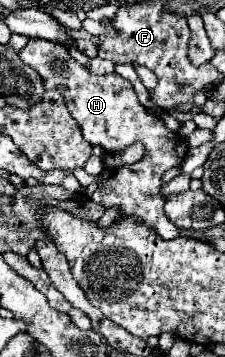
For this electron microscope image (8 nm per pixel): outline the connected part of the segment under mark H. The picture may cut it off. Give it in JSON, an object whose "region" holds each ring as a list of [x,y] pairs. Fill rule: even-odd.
{"region":[[[31,38],[19,56],[27,66],[35,68],[43,76],[43,84],[47,90],[55,90],[59,86],[67,88],[63,94],[65,104],[71,116],[81,126],[83,138],[89,144],[99,144],[105,152],[121,152],[133,142],[145,144],[147,154],[143,156],[143,160],[131,166],[117,168],[111,174],[111,178],[103,186],[99,186],[99,190],[95,190],[91,200],[101,204],[105,210],[119,208],[123,214],[121,218],[133,218],[145,224],[163,240],[177,238],[177,228],[167,220],[163,212],[165,198],[161,196],[161,176],[165,170],[183,164],[187,154],[187,140],[177,132],[167,130],[155,112],[147,112],[139,104],[137,94],[129,80],[121,78],[119,74],[97,76],[87,72],[81,64],[77,64],[69,56],[69,52],[61,44],[55,44],[51,40]]]}

